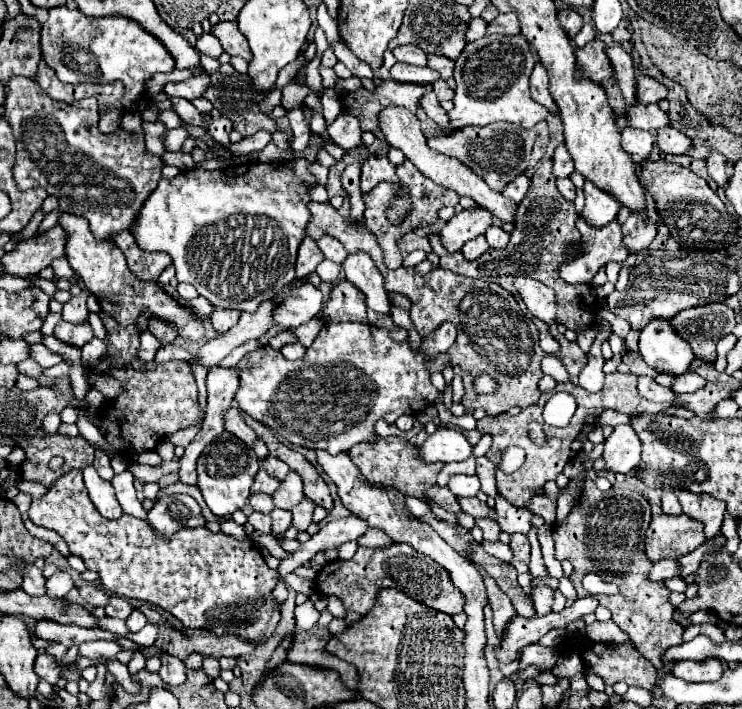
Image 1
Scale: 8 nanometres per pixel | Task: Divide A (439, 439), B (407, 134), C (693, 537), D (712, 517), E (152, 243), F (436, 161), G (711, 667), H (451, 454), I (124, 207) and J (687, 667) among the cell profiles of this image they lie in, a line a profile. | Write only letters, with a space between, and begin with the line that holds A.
A H
B F
C
D
E
G J
I

